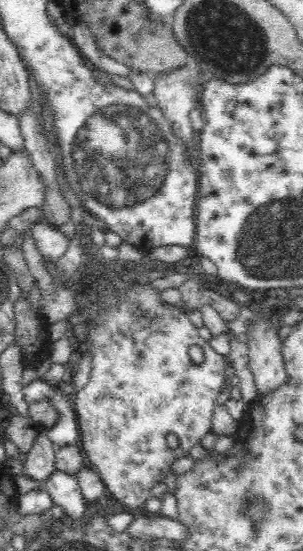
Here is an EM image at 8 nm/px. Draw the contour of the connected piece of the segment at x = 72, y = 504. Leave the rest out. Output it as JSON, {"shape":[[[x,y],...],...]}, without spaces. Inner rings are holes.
{"shape":[[[55,469],[45,481],[45,486],[54,504],[61,506],[63,512],[80,525],[88,504],[76,477]]]}

